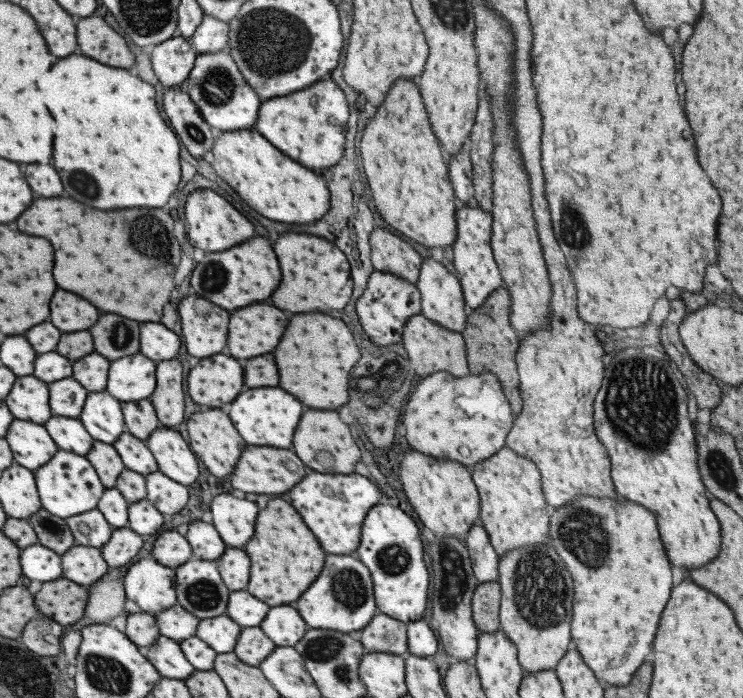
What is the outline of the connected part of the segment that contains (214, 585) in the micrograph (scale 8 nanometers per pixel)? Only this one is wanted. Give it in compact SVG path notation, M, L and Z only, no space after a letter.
M190 558L174 569L173 588L176 604L198 619L223 615L227 604L228 588L220 579L215 561Z

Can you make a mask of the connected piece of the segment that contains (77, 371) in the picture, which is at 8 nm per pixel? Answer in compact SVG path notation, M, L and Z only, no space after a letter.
M87 354L73 362L73 374L71 378L77 380L87 392L101 392L106 386L105 374L107 374L109 362L99 354Z

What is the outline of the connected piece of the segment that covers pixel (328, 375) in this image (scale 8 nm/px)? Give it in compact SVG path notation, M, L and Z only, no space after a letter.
M317 312L295 314L281 334L273 356L279 370L279 388L293 394L301 404L333 410L347 402L347 376L359 360L359 348L341 320Z

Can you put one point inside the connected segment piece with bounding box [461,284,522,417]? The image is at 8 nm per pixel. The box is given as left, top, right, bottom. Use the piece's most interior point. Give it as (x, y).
(490, 344)

